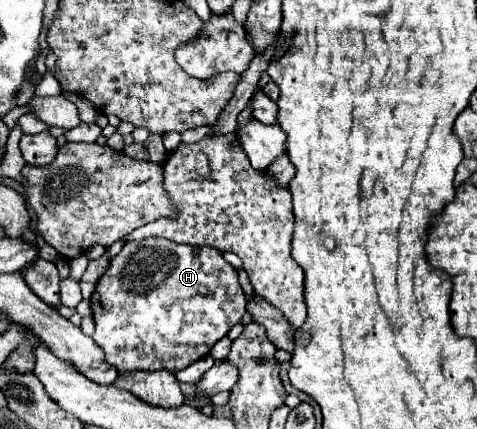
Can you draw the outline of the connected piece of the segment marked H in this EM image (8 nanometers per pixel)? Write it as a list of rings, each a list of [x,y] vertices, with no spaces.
[[[151,236],[151,238],[143,238],[141,242],[125,242],[123,250],[111,258],[109,262],[109,268],[105,270],[105,274],[99,278],[97,282],[97,288],[91,296],[91,310],[93,310],[93,320],[95,320],[95,332],[93,332],[93,340],[101,346],[101,350],[105,352],[105,360],[115,366],[121,374],[125,372],[131,372],[131,370],[183,370],[187,368],[189,364],[193,364],[195,360],[203,358],[209,354],[211,346],[221,340],[239,320],[241,316],[245,314],[245,294],[243,294],[243,288],[239,286],[239,280],[237,280],[237,270],[225,262],[221,258],[221,252],[215,250],[215,248],[209,248],[209,246],[187,246],[187,244],[177,244],[177,242],[171,242],[167,238],[157,238],[157,236]]]

